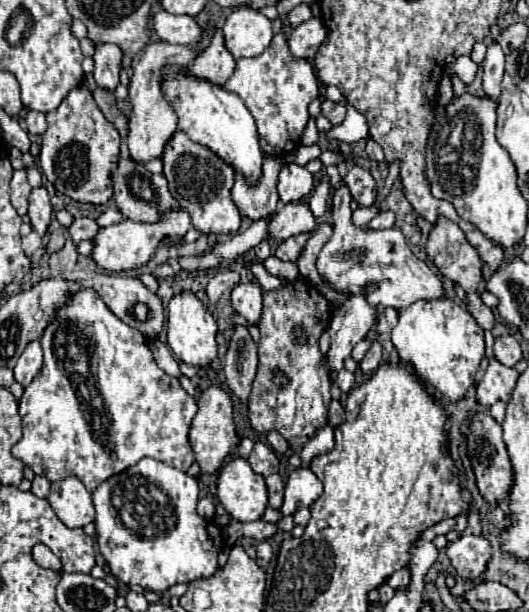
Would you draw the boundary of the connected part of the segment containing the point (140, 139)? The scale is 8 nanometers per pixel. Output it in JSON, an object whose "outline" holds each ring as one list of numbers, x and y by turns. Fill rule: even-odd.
{"outline":[[204,26,202,28,202,38,194,46,178,46,178,44,168,44,168,42,150,42,144,52,140,62,134,68,134,76,128,86,128,100,132,102,132,118,128,122,130,132,128,132,128,148,130,156,136,158,136,162,148,162,152,158,160,158,164,152,164,146,176,132,178,124,178,114,174,106,166,100,162,92,162,82,164,82,164,66,178,66,180,72,186,72,188,66,206,50,210,44,210,38,214,34,214,26]]}

